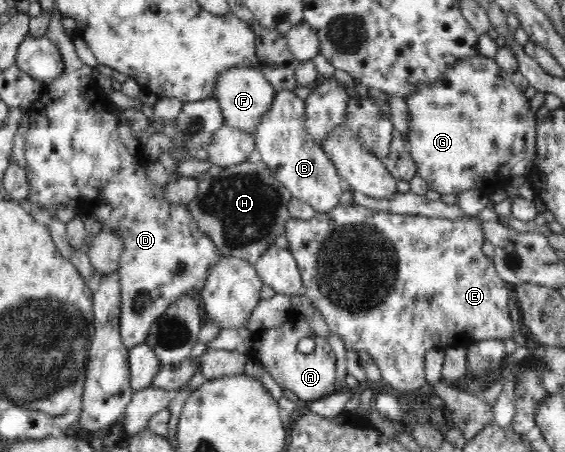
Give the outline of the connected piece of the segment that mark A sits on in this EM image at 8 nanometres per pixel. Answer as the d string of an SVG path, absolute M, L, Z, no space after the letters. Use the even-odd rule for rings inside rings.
M302 317L288 320L285 324L258 333L251 355L269 372L282 389L290 390L297 394L301 402L313 401L318 398L336 393L335 385L336 360L331 345L325 338L317 336ZM301 338L313 338L315 349L311 354L305 355L297 349Z

